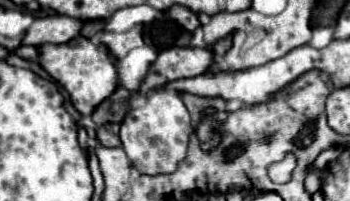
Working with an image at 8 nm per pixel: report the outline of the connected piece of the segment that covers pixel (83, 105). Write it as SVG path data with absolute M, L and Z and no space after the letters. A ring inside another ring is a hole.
M77 35L75 39L61 43L61 45L41 45L41 57L39 63L45 67L45 71L57 79L69 93L73 99L73 105L77 107L77 111L81 111L83 115L91 115L95 111L95 107L105 101L115 89L117 89L117 81L119 81L119 69L115 65L113 55L109 53L107 45L95 45L91 39Z

